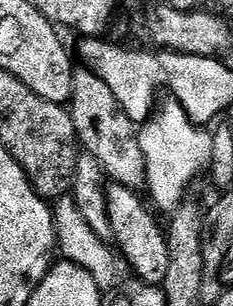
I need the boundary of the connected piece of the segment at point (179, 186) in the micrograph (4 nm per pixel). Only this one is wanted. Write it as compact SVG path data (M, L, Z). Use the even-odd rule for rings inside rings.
M167 99L162 106L157 106L156 112L149 118L150 122L139 128L138 138L140 139L140 151L144 151L144 163L146 164L146 188L149 200L152 202L155 210L163 209L166 215L169 215L187 200L188 193L186 188L197 179L203 176L204 170L209 166L212 159L212 133L209 128L196 125L190 116L184 111L180 102L173 99Z

